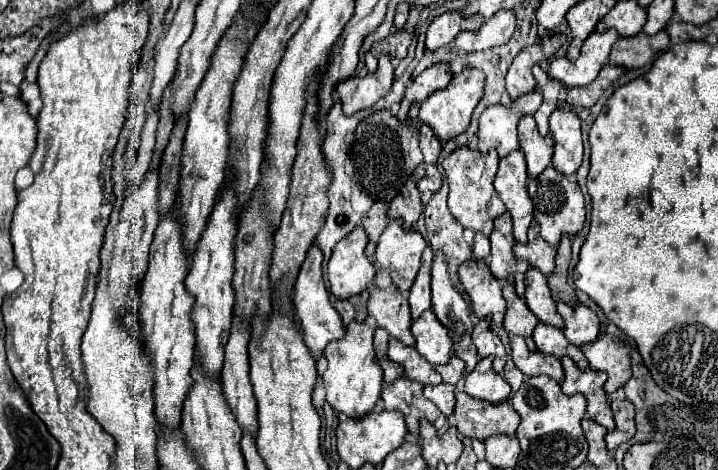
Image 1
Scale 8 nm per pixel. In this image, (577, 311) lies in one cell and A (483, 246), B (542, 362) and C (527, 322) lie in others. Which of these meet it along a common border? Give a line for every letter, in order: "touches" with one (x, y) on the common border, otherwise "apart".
A: apart
B: apart
C: apart

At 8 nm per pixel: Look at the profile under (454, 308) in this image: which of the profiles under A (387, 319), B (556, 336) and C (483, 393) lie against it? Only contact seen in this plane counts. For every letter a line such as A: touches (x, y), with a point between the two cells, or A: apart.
A: apart
B: apart
C: touches (472, 370)

